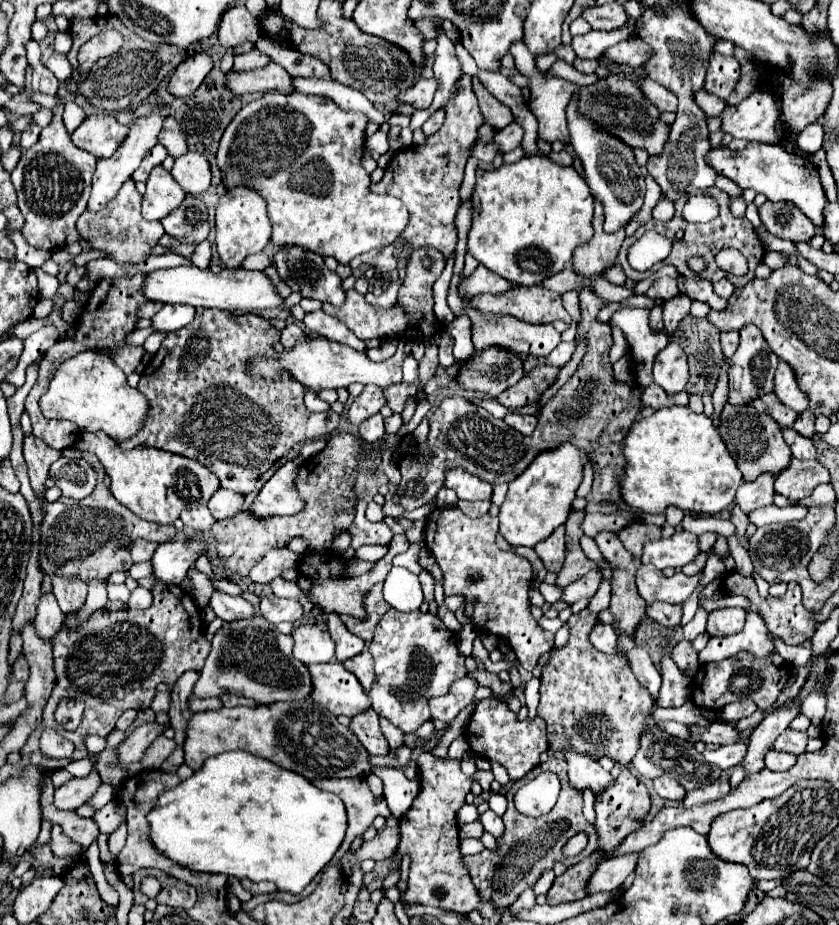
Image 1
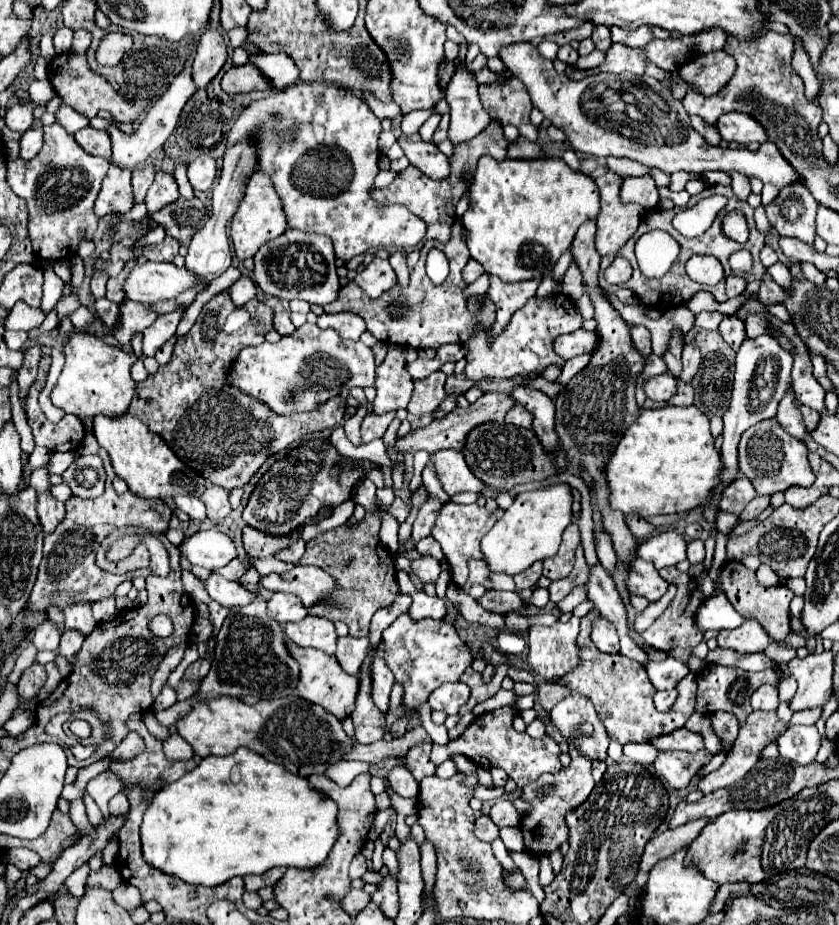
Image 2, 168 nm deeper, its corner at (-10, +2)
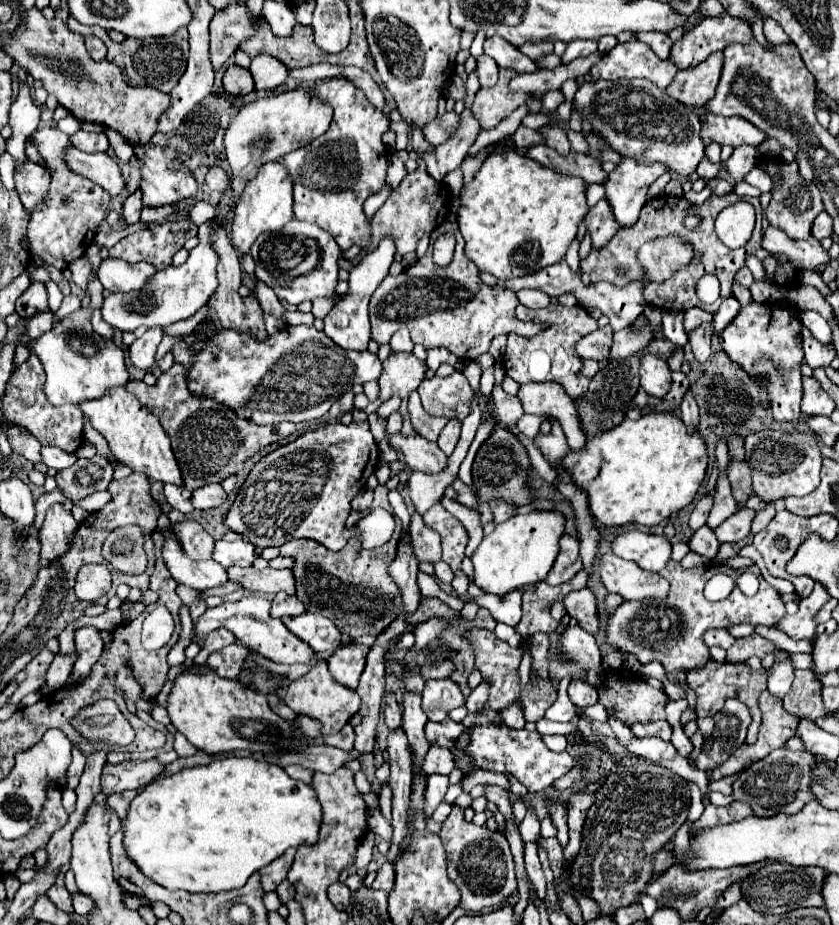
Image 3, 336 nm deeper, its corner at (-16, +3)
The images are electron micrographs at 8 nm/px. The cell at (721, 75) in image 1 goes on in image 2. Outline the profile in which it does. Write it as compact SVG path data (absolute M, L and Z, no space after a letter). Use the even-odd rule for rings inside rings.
M724 50L702 54L682 66L678 74L696 92L712 96L722 90L722 86L726 86L726 82L730 80L730 74L734 74L734 58L730 58L730 54L726 54Z

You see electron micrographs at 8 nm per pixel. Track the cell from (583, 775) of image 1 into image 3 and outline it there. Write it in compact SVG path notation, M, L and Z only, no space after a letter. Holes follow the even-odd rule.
M572 679L570 687L568 687L568 695L570 701L574 705L594 705L598 701L598 693L594 687L590 687L588 683L580 681L580 679Z

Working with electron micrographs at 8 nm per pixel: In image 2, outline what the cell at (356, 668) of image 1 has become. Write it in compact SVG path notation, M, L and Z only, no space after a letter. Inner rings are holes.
M374 658L374 674L372 674L372 698L380 712L388 712L390 706L390 690L394 684L394 674L384 664L384 658Z

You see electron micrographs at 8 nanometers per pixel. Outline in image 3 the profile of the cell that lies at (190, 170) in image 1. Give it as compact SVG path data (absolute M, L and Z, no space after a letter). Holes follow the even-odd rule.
M214 165L214 167L208 169L204 183L206 183L206 187L210 191L226 191L228 185L230 185L230 179L228 179L228 175L226 175L226 171L222 167Z

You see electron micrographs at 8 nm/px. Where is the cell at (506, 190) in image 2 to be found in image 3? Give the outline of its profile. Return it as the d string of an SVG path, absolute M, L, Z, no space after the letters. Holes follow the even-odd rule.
M516 151L490 155L484 159L472 183L464 185L460 193L462 207L458 213L458 227L466 241L466 257L474 261L480 271L490 273L500 281L536 273L548 265L554 265L566 255L570 243L576 239L582 219L590 209L586 203L586 187L584 179L560 175L530 157L518 155Z

